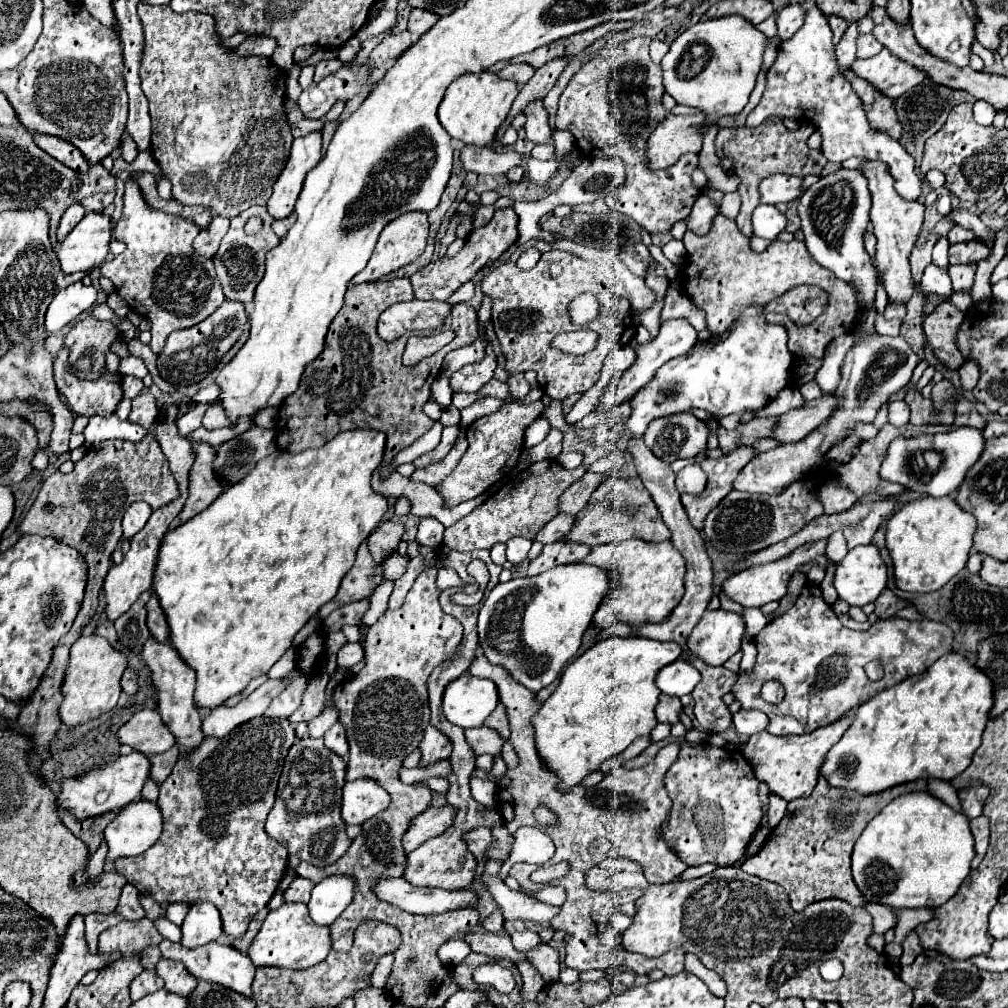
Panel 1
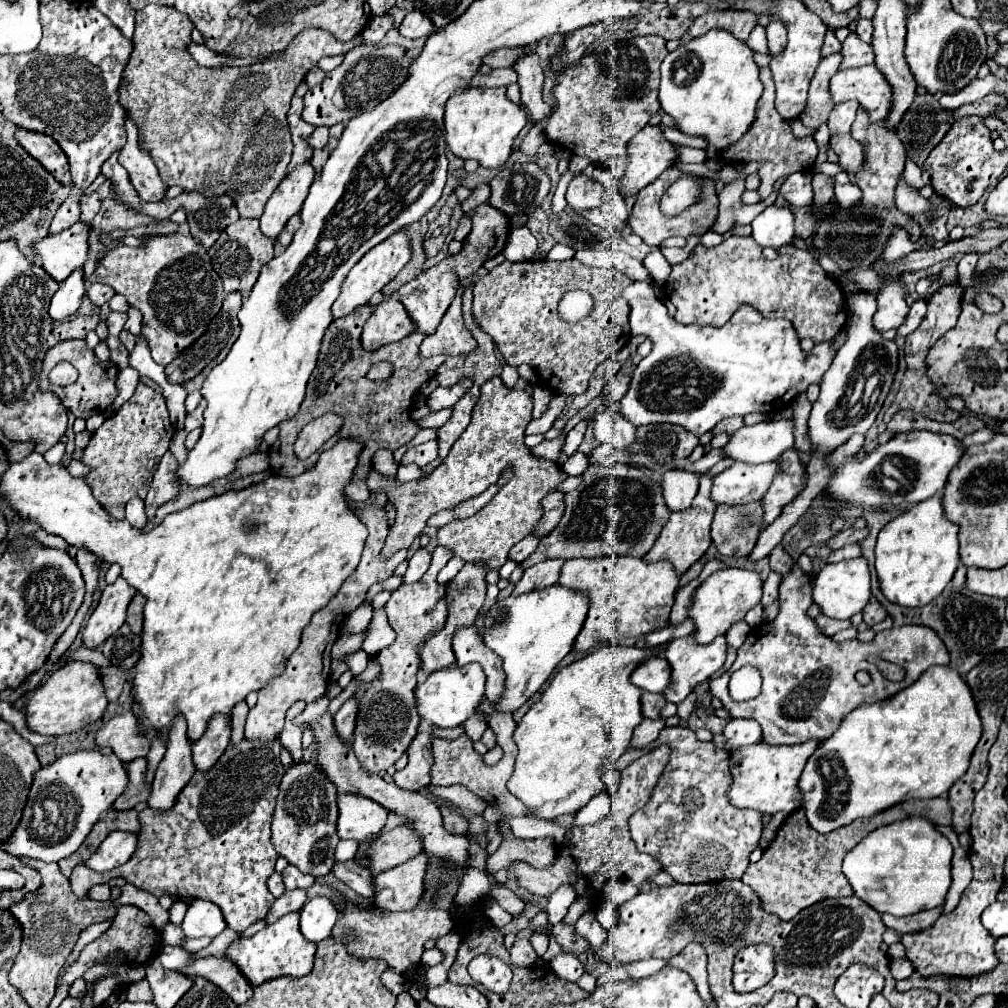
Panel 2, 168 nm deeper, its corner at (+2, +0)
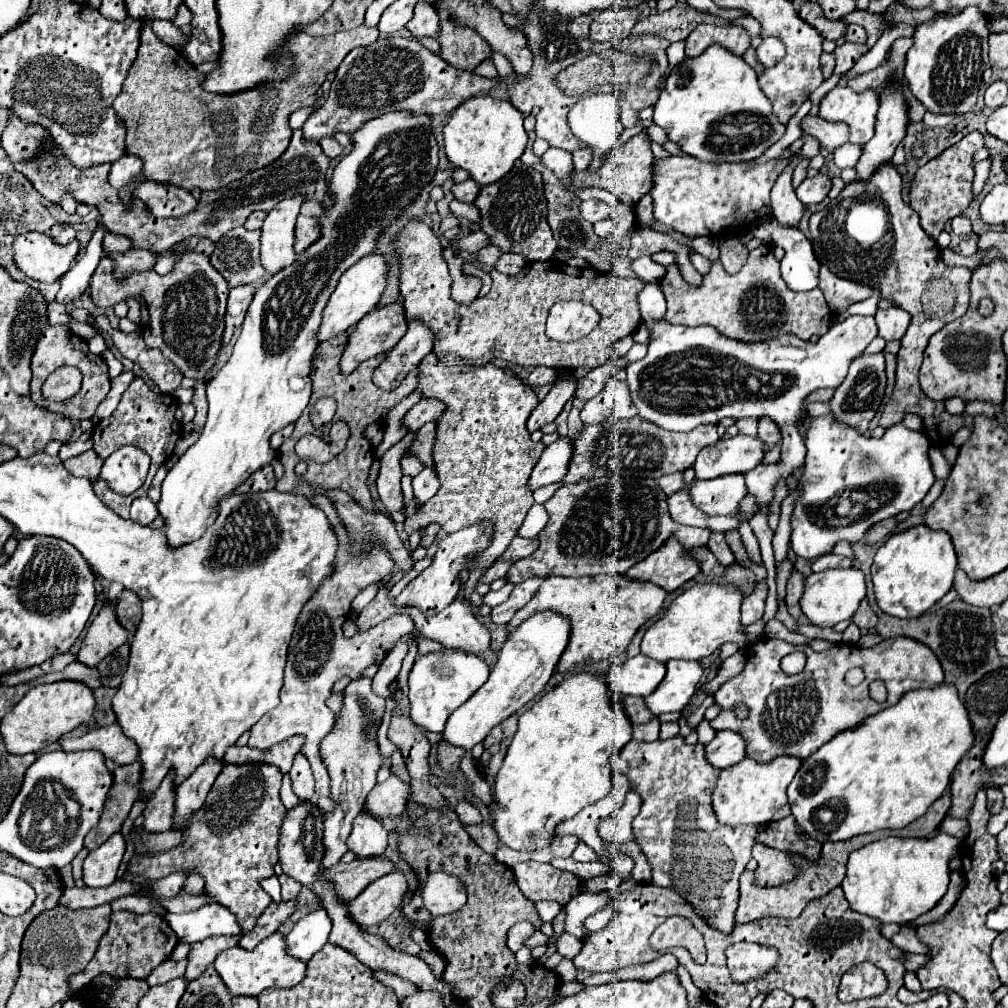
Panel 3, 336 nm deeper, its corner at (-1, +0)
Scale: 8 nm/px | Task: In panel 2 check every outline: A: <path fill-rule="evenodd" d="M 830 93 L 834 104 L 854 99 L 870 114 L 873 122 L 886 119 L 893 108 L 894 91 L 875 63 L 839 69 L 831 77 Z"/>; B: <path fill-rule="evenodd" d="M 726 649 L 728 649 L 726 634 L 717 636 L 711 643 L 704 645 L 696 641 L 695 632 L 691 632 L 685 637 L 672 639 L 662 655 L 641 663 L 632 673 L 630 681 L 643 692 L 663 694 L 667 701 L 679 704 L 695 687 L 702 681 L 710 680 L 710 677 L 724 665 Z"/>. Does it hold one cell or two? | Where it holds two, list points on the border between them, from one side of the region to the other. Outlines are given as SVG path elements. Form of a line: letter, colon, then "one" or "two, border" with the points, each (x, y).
A: one
B: two, border (662, 654), (671, 667), (672, 673), (672, 683), (663, 693)

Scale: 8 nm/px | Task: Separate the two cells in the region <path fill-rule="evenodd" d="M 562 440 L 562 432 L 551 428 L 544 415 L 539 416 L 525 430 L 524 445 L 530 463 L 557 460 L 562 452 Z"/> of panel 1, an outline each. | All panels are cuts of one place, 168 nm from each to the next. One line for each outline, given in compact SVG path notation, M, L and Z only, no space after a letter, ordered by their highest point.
M544 415L535 419L534 422L529 424L529 427L525 430L525 448L527 449L534 445L538 445L538 443L546 438L546 434L548 434L550 429L550 423L548 423L548 420Z
M551 428L544 440L538 445L526 449L530 463L537 463L543 460L557 460L562 452L562 440L562 432Z

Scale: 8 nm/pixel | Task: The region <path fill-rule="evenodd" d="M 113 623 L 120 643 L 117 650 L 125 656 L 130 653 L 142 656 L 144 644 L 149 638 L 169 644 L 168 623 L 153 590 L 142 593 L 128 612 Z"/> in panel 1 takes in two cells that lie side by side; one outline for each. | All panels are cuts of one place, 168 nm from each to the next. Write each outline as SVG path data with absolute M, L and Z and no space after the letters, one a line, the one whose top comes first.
M153 590L142 593L142 596L130 606L128 612L113 622L118 635L117 641L120 643L117 650L125 656L130 653L142 656L144 644L151 638L151 633L146 626L147 611L145 609L145 602L150 598L150 594L153 594Z
M150 594L150 598L145 602L145 609L147 611L146 626L151 633L151 638L159 643L169 644L168 623L156 594Z

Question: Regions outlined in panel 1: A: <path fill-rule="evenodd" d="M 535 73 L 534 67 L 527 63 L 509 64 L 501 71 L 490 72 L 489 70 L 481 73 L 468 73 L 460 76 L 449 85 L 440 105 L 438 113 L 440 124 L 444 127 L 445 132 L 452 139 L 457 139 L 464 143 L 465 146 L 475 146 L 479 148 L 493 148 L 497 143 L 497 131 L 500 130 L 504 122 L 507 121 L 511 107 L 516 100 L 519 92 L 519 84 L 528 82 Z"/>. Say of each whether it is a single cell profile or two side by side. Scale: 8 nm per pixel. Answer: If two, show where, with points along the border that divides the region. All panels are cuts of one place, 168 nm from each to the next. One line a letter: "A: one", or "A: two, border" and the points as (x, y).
A: two, border (497, 72), (503, 79), (513, 80), (518, 84)

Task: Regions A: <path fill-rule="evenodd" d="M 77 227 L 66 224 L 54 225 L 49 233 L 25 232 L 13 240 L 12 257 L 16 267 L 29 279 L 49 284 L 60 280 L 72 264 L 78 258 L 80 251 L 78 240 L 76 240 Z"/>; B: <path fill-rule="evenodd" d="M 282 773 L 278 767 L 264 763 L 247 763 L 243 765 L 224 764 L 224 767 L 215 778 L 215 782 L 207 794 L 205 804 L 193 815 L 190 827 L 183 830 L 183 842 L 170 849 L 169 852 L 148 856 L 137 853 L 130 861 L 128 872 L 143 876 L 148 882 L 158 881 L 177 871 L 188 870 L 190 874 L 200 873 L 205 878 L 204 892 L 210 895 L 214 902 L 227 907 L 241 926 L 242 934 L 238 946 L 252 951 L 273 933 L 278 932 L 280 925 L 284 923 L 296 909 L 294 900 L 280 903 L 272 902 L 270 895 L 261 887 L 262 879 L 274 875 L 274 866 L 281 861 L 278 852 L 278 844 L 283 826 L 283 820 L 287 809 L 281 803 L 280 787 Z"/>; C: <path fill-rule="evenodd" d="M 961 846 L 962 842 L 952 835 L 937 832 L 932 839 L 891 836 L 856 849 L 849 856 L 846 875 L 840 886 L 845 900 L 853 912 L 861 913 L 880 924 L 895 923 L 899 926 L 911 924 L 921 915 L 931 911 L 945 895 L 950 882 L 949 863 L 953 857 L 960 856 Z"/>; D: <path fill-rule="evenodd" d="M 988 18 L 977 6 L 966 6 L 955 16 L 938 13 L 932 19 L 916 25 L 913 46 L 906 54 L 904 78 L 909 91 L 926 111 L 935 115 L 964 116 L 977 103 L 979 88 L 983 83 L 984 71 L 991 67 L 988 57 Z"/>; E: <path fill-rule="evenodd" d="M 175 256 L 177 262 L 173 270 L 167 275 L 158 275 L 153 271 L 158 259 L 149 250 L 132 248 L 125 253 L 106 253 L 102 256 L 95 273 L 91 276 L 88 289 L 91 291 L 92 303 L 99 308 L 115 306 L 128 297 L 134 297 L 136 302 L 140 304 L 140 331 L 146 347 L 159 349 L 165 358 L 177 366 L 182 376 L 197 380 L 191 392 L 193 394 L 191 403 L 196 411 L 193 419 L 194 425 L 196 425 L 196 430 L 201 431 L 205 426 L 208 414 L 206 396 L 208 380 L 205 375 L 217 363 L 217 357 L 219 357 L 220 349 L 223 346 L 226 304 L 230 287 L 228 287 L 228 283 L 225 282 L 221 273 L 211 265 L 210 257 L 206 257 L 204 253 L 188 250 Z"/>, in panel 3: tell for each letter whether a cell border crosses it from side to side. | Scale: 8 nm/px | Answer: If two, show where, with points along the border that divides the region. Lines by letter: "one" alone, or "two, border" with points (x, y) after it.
A: two, border (49, 233), (59, 244), (67, 244), (71, 240), (75, 240)
B: two, border (272, 902), (256, 917), (254, 925), (242, 934)
C: one
D: one
E: two, border (104, 255), (112, 260), (113, 274), (118, 278), (136, 271), (152, 270)

